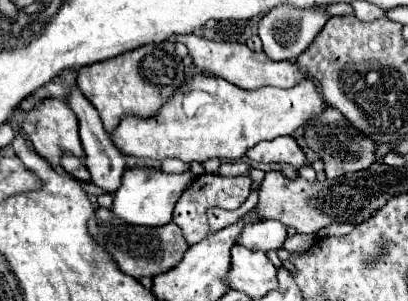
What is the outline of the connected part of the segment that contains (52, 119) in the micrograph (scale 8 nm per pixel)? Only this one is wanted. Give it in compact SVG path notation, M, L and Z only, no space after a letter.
M43 100L43 104L37 104L31 112L27 112L21 128L29 134L37 154L43 156L45 160L49 160L53 166L59 164L59 160L65 152L71 152L73 156L85 160L85 152L83 152L81 140L79 140L77 116L65 100Z

